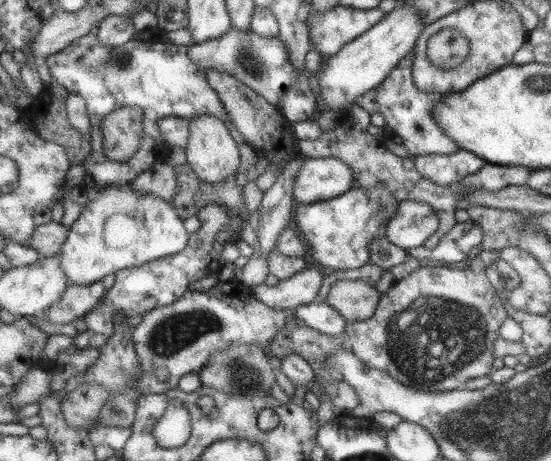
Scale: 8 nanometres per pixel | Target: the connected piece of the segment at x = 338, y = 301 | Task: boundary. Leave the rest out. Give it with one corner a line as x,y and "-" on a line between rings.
338,280
332,285
326,302
346,318
356,322
370,318
378,306
381,292
363,280

